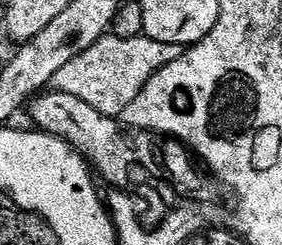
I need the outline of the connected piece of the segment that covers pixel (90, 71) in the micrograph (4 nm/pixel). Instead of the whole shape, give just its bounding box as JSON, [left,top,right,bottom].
[52,36,183,119]

